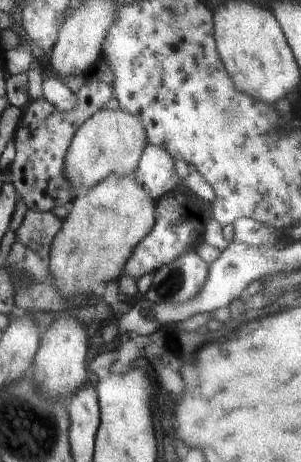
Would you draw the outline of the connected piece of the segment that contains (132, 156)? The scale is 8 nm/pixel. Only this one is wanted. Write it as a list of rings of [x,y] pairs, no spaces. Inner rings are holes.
[[[120,107],[97,111],[76,130],[64,160],[65,177],[74,188],[74,197],[76,189],[91,188],[110,174],[134,174],[147,144],[139,117],[126,113]]]

